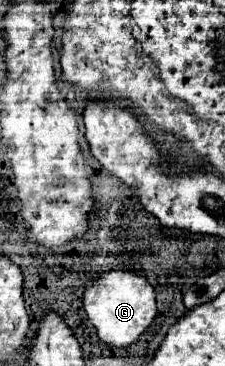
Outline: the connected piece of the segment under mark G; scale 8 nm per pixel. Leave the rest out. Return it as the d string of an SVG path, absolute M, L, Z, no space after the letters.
M107 270L99 278L85 282L83 306L99 332L99 338L109 342L115 348L127 348L147 330L153 322L155 310L155 290L153 286L139 274L131 270Z

